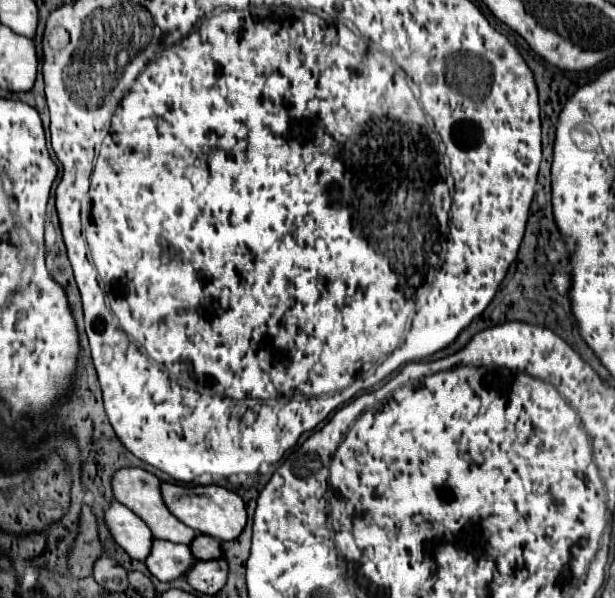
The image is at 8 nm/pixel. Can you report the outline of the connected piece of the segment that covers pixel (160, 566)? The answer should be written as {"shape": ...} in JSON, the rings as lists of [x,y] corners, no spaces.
{"shape":[[[155,540],[149,558],[145,560],[149,572],[161,582],[173,582],[183,578],[193,568],[195,556],[189,546],[175,544],[167,540]]]}

